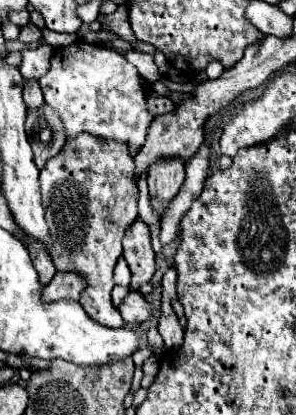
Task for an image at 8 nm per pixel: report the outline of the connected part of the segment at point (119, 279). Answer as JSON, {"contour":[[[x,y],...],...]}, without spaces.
{"contour":[[[120,256],[116,268],[114,268],[114,282],[117,285],[128,286],[130,284],[130,270],[128,270],[128,264],[126,260]]]}

